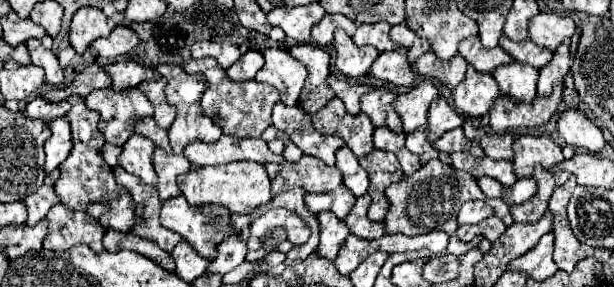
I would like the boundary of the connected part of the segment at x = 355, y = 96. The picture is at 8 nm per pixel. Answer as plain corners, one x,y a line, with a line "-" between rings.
329,76
327,84
333,88
335,96
345,102
345,108
347,108
349,114
359,114
361,112
361,104
359,104
361,96
371,90
371,86
367,86
367,84
359,84
355,80
337,78
337,76

